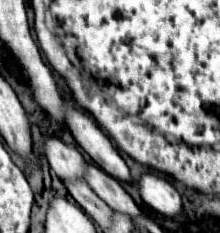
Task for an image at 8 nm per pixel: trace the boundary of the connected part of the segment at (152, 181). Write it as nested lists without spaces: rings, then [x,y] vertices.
[[[155,173],[143,175],[139,181],[139,189],[141,189],[141,199],[157,213],[165,217],[177,217],[183,211],[181,195],[161,175],[155,175]]]

